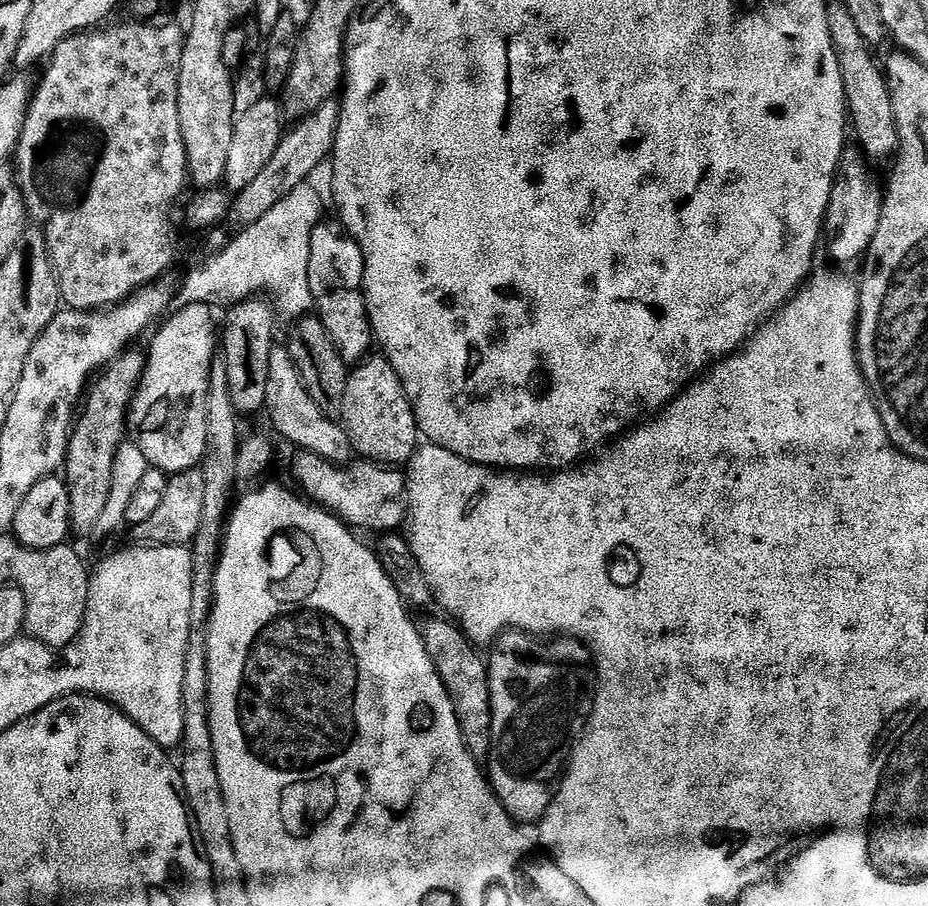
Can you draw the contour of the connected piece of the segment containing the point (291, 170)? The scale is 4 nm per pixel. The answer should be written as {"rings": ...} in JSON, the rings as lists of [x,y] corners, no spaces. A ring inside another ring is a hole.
{"rings":[[[331,98],[300,120],[295,125],[296,129],[293,132],[292,129],[285,131],[284,140],[278,146],[278,150],[274,150],[274,158],[270,158],[270,162],[266,162],[262,174],[258,174],[258,178],[254,178],[254,182],[250,182],[250,186],[246,186],[246,190],[242,190],[235,199],[234,218],[236,216],[240,226],[256,224],[258,218],[262,218],[262,214],[266,214],[266,210],[270,210],[270,206],[282,202],[282,198],[286,198],[286,194],[301,187],[307,181],[304,179],[323,160],[325,163],[331,157],[340,121],[340,110],[341,105]]]}

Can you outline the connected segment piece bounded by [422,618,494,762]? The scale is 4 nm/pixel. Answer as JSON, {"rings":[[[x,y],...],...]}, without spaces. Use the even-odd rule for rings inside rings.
{"rings":[[[451,619],[432,620],[423,625],[424,645],[454,702],[456,717],[464,735],[470,754],[478,762],[484,762],[492,755],[494,743],[494,717],[492,715],[492,694],[488,681],[488,665],[485,657],[480,657],[477,645],[473,644]]]}

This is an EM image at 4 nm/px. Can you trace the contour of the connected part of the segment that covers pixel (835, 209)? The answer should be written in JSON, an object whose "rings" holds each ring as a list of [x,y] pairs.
{"rings":[[[845,151],[840,159],[840,168],[836,172],[836,181],[830,194],[828,209],[824,215],[826,236],[832,241],[828,248],[840,264],[852,264],[855,260],[863,261],[868,255],[868,248],[878,234],[878,222],[882,222],[884,192],[882,184],[872,177],[869,161],[859,151]]]}

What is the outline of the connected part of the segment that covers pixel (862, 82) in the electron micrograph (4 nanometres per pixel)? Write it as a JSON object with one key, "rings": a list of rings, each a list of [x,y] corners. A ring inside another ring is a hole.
{"rings":[[[842,2],[828,5],[827,22],[830,24],[832,41],[839,54],[839,64],[843,76],[845,103],[848,105],[849,119],[853,133],[856,132],[858,145],[865,157],[872,162],[891,159],[899,149],[897,120],[894,118],[892,95],[889,92],[887,75],[880,70],[871,54],[870,45],[865,42],[858,26],[851,17],[849,8]]]}

